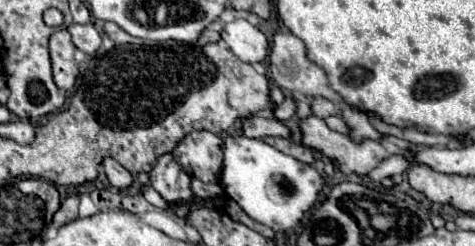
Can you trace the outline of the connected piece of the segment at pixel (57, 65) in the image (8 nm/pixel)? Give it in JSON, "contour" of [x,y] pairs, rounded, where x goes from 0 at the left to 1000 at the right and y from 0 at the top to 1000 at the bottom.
{"contour":[[[120,118],[103,159],[103,207],[107,207],[107,264],[112,264],[112,329],[124,362],[149,362],[158,346],[158,321],[166,305],[162,256],[154,240],[158,191],[145,159],[141,118]]]}

